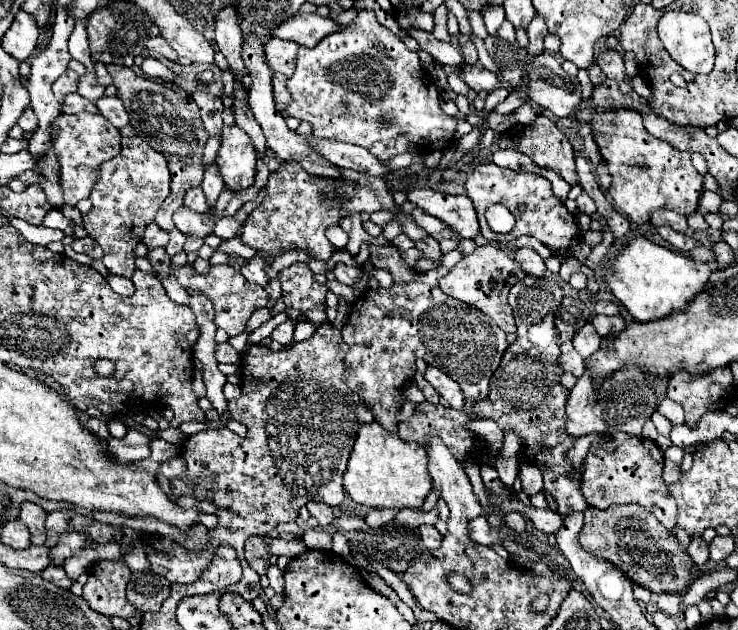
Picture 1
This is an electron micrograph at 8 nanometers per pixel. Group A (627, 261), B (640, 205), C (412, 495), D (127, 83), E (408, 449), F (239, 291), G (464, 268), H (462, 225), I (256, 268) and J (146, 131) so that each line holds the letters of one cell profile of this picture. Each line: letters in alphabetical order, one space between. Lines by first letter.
A
B
C E
D J
F
G
H
I

